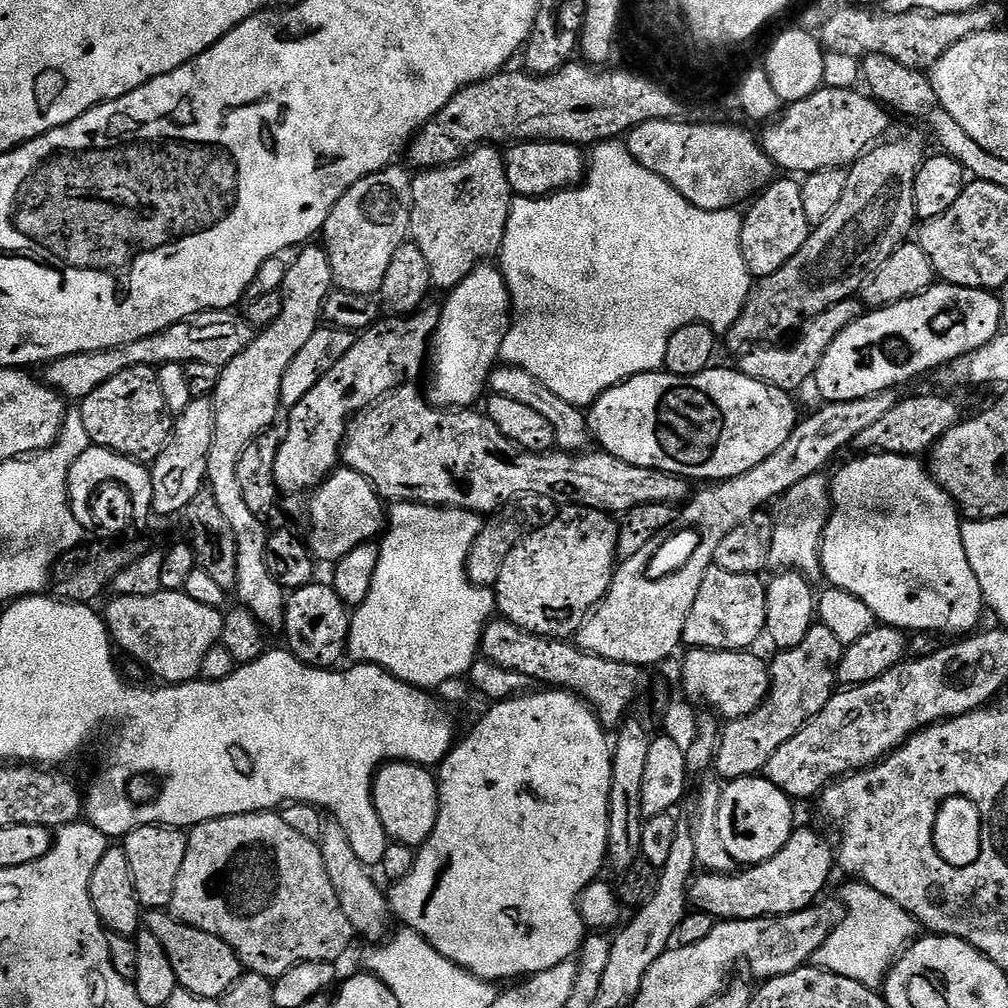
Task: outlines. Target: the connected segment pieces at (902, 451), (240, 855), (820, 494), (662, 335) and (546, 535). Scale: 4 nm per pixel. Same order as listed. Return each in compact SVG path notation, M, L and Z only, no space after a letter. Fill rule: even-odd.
M940 394L944 396L910 396L907 399L899 399L898 403L894 406L888 414L879 418L874 426L869 426L862 434L858 434L854 441L855 447L860 447L868 454L875 454L878 452L889 452L890 454L898 454L899 456L914 456L917 458L923 457L936 443L942 438L942 434L946 434L946 430L950 430L955 424L960 423L962 413L960 408L951 400L951 395Z
M275 811L271 812L247 812L241 816L220 816L217 820L207 820L204 824L197 824L188 832L188 853L182 862L182 870L178 870L178 882L174 886L174 898L170 905L170 911L173 916L178 917L186 926L194 926L198 930L206 930L206 934L214 934L218 938L222 938L222 942L226 942L239 954L240 962L245 969L257 972L268 977L269 980L275 982L282 974L286 974L286 970L290 970L294 965L301 964L307 960L327 960L329 962L339 961L339 956L348 948L348 943L354 937L354 929L352 923L346 918L346 914L342 914L342 906L338 902L338 894L334 890L334 882L330 882L330 874L326 874L326 862L322 862L322 854L320 853L320 845L317 841L310 838L302 838L302 834L297 834L290 826L286 826L286 822L282 822L282 818Z
M817 474L798 482L779 501L780 513L775 513L776 541L773 544L772 564L780 570L799 572L815 578L822 572L822 545L824 528L828 525L830 511L830 480Z
M605 142L595 145L590 152L586 175L575 188L570 188L567 192L555 192L552 196L516 196L512 201L512 213L506 222L506 234L498 253L498 267L504 273L504 284L508 288L510 301L510 327L500 344L500 360L505 365L534 374L542 386L550 386L558 398L581 410L587 409L603 392L618 386L624 380L638 374L661 371L664 368L666 346L670 346L670 338L682 326L706 324L722 334L732 328L741 313L754 283L742 258L740 235L743 225L739 211L724 208L721 212L707 212L686 202L686 198L682 198L674 186L635 160L628 152L627 143Z
M575 506L563 510L516 545L498 577L494 595L499 615L514 626L539 636L572 638L610 590L618 567L620 529L609 513Z

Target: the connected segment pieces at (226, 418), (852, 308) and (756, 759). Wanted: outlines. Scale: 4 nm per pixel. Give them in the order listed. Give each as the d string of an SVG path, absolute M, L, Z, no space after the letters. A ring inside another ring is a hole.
M304 246L295 253L296 257L291 257L286 278L280 287L280 297L282 298L282 308L278 318L270 326L259 329L253 335L250 346L238 354L229 364L223 365L220 381L214 393L214 403L216 406L216 421L214 422L214 438L210 442L210 458L208 459L208 479L207 487L212 489L214 502L218 502L218 510L222 510L226 522L230 522L230 534L234 534L234 542L238 550L238 582L234 589L239 603L258 618L258 622L269 633L280 634L284 631L284 606L286 603L286 589L278 579L273 565L270 563L270 553L268 550L268 538L270 535L265 521L262 521L250 511L250 506L246 506L246 498L242 498L242 485L238 482L238 458L242 458L242 450L256 436L261 436L263 432L269 431L276 420L276 415L282 412L280 395L282 394L282 374L290 367L290 362L294 362L294 354L306 346L310 334L321 323L320 310L328 293L333 291L332 267L330 258L323 247Z
M853 298L843 300L826 310L822 314L811 317L803 325L800 337L793 342L789 348L784 346L753 346L739 357L738 370L746 374L746 378L754 378L771 388L777 388L783 392L795 393L795 388L800 388L804 383L811 381L815 377L818 366L830 350L830 346L843 331L846 331L859 316L862 315L862 305L859 299ZM804 332L804 333L803 333Z
M816 622L798 646L777 651L777 656L771 657L772 685L762 706L723 725L714 757L714 772L721 781L731 782L763 773L778 746L786 746L802 726L824 709L832 693L837 691L838 662L842 662L845 647L825 624Z

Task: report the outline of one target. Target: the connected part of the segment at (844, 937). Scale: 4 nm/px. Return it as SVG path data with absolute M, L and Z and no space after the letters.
M848 882L844 888L844 917L838 920L826 942L812 955L817 968L850 978L867 988L879 989L900 955L921 935L922 926L898 902L878 894L869 884Z

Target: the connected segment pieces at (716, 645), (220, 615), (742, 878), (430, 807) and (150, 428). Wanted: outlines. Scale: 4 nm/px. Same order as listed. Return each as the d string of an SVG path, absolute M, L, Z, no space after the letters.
M714 566L702 578L702 586L698 590L698 598L694 598L694 606L690 610L690 618L686 618L686 630L683 643L689 649L706 648L710 652L743 652L753 647L759 636L766 632L766 602L768 590L765 581L759 575L750 573L730 573Z
M162 590L158 594L150 594L146 598L134 598L133 596L118 596L113 595L112 601L108 604L108 609L103 609L102 615L105 624L108 625L109 637L117 649L120 648L128 656L133 656L140 664L145 664L154 675L157 676L157 681L163 682L165 685L171 686L173 684L190 684L199 677L202 670L202 661L206 659L206 654L210 654L212 648L220 644L220 635L222 634L222 626L224 625L224 612L214 606L205 606L203 602L194 602L194 598L190 598L184 591L169 592Z
M797 827L791 838L786 842L786 846L782 850L778 850L778 854L774 854L774 858L770 858L766 862L761 864L753 864L745 867L743 870L737 870L731 874L721 874L719 872L710 872L707 874L700 874L693 879L692 887L690 889L690 900L693 905L699 911L710 914L717 921L722 920L749 920L750 918L762 918L763 916L785 916L786 914L794 914L795 912L801 912L807 908L813 907L817 903L816 900L820 896L820 891L828 884L828 879L832 876L832 864L834 868L834 848L828 844L820 844L820 836L816 832L811 832L808 828Z
M394 760L376 773L372 782L374 810L378 810L378 818L382 818L384 835L389 841L419 849L426 838L434 834L434 822L438 822L440 809L440 786L437 777L428 772L431 771L425 765Z
M147 364L127 368L122 374L114 374L110 382L102 382L98 390L79 401L78 410L95 447L129 456L131 460L155 462L172 436L174 417L166 406L166 398L162 398L157 369Z

